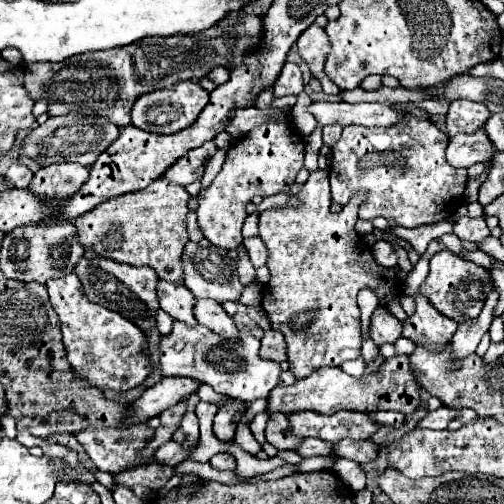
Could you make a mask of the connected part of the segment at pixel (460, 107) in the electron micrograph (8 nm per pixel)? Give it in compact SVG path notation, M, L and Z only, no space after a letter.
M460 99L456 103L450 103L448 107L446 131L450 137L454 137L456 133L476 133L480 127L484 127L488 117L490 111L484 105Z

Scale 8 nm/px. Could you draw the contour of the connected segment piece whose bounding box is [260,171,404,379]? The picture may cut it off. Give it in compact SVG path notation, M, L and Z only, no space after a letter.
M316 171L304 183L298 193L302 201L296 209L270 209L260 213L260 237L270 251L268 269L270 281L262 291L262 309L268 315L272 329L280 331L288 343L288 363L290 371L296 379L304 379L320 367L326 365L342 365L348 359L360 357L362 347L362 327L360 327L360 309L356 305L356 295L362 289L375 289L379 297L379 305L385 305L387 295L402 295L402 282L398 279L398 269L384 269L376 263L372 255L372 247L364 243L364 239L354 231L354 223L358 219L356 207L360 207L360 197L354 195L340 213L330 213L330 193L328 193L328 173Z

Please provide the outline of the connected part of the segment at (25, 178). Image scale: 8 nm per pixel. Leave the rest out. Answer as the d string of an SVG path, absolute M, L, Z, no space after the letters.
M16 161L16 163L12 163L12 165L10 165L10 169L8 169L8 173L6 173L4 177L6 177L10 183L14 183L16 187L26 189L26 187L28 187L28 183L32 181L34 173L32 173L24 163Z

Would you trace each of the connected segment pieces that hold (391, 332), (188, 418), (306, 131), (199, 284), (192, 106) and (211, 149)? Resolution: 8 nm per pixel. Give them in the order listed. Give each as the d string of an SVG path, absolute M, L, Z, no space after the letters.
M378 307L372 315L372 327L370 327L372 341L380 347L384 343L396 343L400 335L402 335L402 323L384 307Z
M188 411L188 413L184 415L184 419L182 419L180 429L186 431L186 435L188 435L186 441L184 441L184 445L186 445L186 447L192 447L192 445L198 441L198 437L200 437L200 433L198 433L198 417Z
M303 91L297 96L296 104L291 108L295 127L302 137L309 136L317 126L314 116L308 111L312 99Z
M202 239L200 243L190 241L188 247L184 249L182 263L184 263L184 285L192 291L192 295L196 299L212 299L220 305L224 301L238 301L240 299L244 285L238 279L236 261L228 255L226 249L218 249L216 245L208 243L206 239Z
M184 81L184 83L178 83L176 87L142 95L134 103L132 125L150 133L160 133L160 135L176 133L190 127L200 115L200 111L206 107L206 103L208 103L208 91L202 89L198 81Z
M208 141L202 147L196 147L192 151L188 151L180 161L176 161L176 165L170 167L168 173L164 173L164 179L172 181L172 183L180 183L184 187L190 185L192 181L202 179L206 163L216 153L216 149L218 147L214 145L214 141Z

